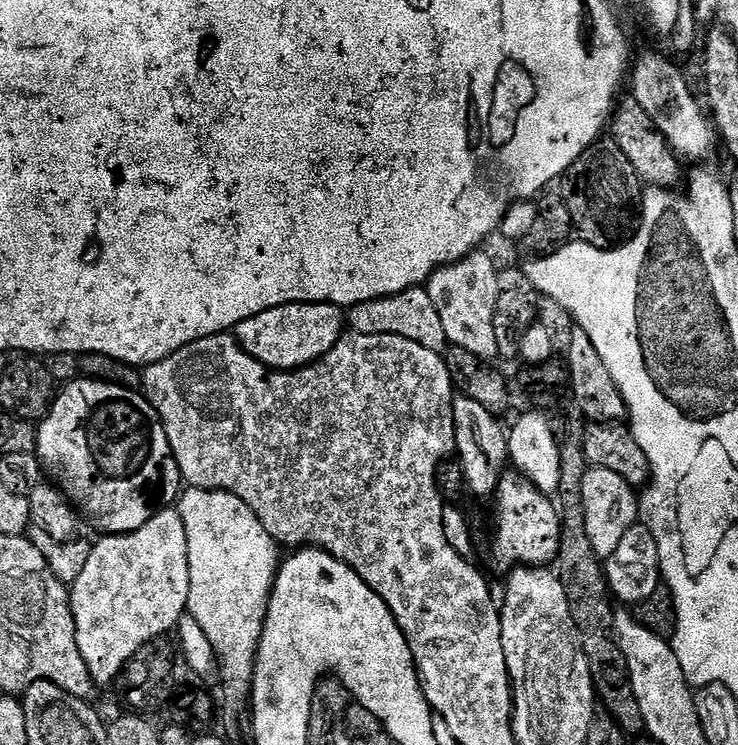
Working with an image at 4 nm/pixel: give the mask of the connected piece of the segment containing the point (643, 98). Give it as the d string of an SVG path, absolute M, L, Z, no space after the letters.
M644 52L637 60L635 57L630 68L630 94L636 99L638 106L642 106L642 110L646 110L646 114L654 118L654 126L658 126L660 133L667 138L677 157L685 161L700 160L711 154L712 147L717 147L718 136L709 113L702 107L698 96L696 101L679 66L671 64L662 53Z

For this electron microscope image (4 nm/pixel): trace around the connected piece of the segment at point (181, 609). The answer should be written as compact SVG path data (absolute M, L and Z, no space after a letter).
M169 506L157 512L146 526L120 536L107 534L92 544L92 553L82 574L70 585L72 613L76 622L76 641L84 661L97 685L111 685L119 676L124 664L146 642L159 640L177 627L188 611L190 598L190 558L186 546L186 526L179 511Z

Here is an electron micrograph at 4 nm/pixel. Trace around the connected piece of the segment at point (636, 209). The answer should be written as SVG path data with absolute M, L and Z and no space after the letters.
M601 138L589 146L562 177L564 196L562 202L570 210L572 227L575 235L585 244L592 244L596 248L611 248L627 241L635 233L640 223L640 209L642 207L642 181L634 166L630 166L630 158L622 154L622 150L611 138Z

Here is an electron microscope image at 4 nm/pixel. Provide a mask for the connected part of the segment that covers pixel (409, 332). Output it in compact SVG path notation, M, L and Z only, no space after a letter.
M424 286L408 288L402 294L356 304L347 309L346 324L351 331L358 334L386 334L410 338L410 342L418 342L418 346L426 346L426 350L438 353L443 353L449 347L446 330L442 327L442 318L438 318L438 310L434 307L427 287Z

